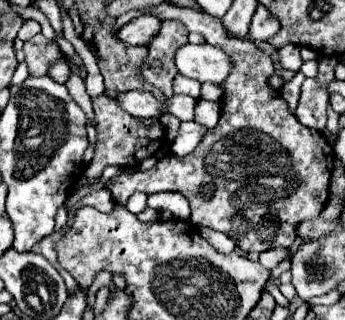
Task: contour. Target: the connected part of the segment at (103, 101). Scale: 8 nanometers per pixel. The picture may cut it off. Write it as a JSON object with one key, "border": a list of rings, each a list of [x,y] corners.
{"border":[[[99,95],[91,99],[93,111],[95,111],[95,131],[97,131],[97,149],[91,165],[85,169],[87,177],[99,177],[107,165],[115,167],[133,167],[139,161],[151,157],[153,153],[149,151],[149,143],[163,143],[165,141],[165,131],[159,127],[157,119],[135,119],[123,109],[119,109],[117,101],[107,95]]]}

